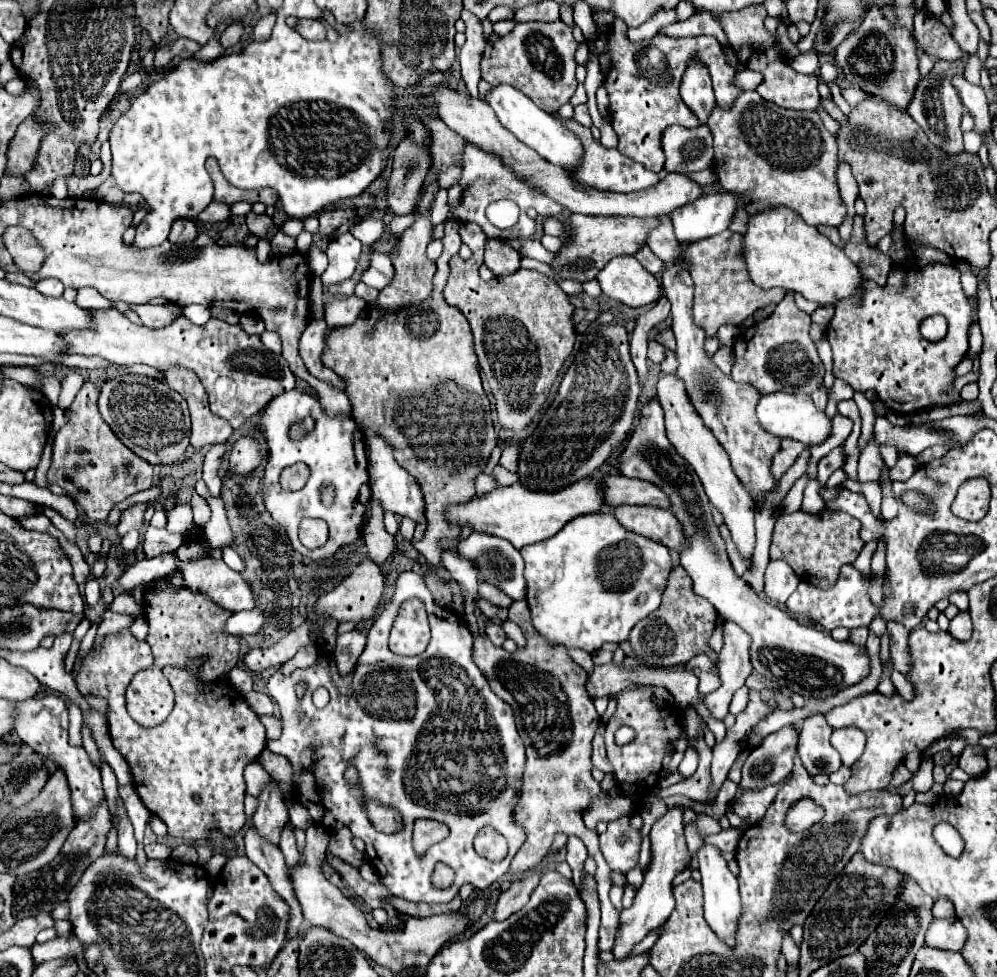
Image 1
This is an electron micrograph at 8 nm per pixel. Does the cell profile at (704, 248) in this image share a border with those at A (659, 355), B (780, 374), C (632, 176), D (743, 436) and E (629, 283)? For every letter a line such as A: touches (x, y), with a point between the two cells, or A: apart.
A: apart
B: touches (782, 298)
C: apart
D: touches (693, 305)
E: apart

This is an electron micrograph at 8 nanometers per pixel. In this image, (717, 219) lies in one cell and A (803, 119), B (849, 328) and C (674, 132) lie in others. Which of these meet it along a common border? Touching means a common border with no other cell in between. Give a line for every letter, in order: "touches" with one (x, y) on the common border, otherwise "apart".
A: touches (731, 192)
B: apart
C: apart

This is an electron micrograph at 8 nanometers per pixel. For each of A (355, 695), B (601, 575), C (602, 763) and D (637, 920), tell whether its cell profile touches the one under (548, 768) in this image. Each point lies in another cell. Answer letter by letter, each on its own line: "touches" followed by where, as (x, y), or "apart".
A: touches (522, 743)
B: touches (534, 626)
C: touches (592, 743)
D: touches (615, 931)

